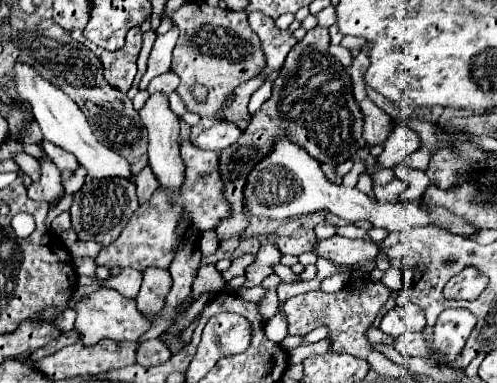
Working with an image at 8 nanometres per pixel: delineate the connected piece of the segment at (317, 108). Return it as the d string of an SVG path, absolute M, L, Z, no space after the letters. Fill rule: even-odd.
M315 27L291 49L279 77L275 79L271 97L261 105L261 109L251 115L247 129L241 139L219 151L219 175L223 183L223 197L231 205L231 217L225 217L217 225L219 239L229 239L239 235L247 227L243 215L243 183L249 171L271 151L277 137L287 135L293 143L301 145L319 163L339 165L347 161L359 147L365 145L363 139L363 115L353 99L351 77L345 67L337 61L327 61L329 33L325 27Z

